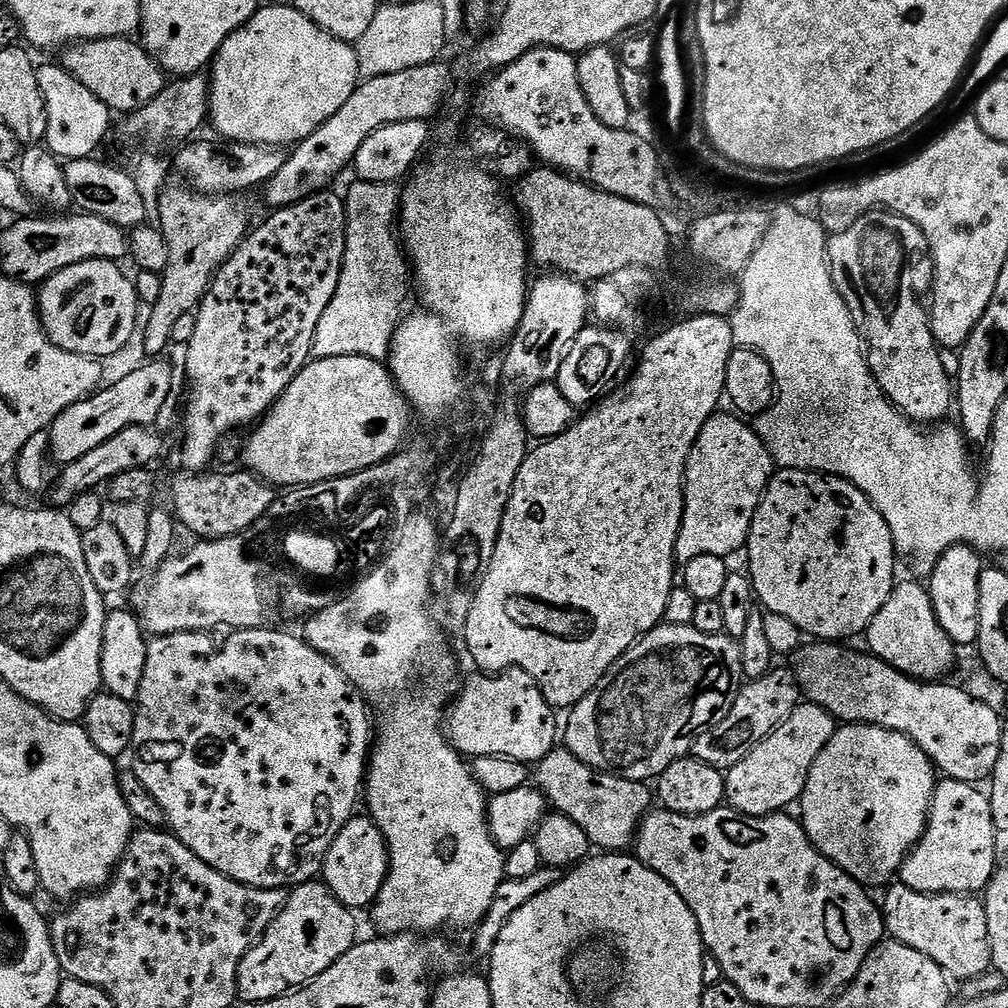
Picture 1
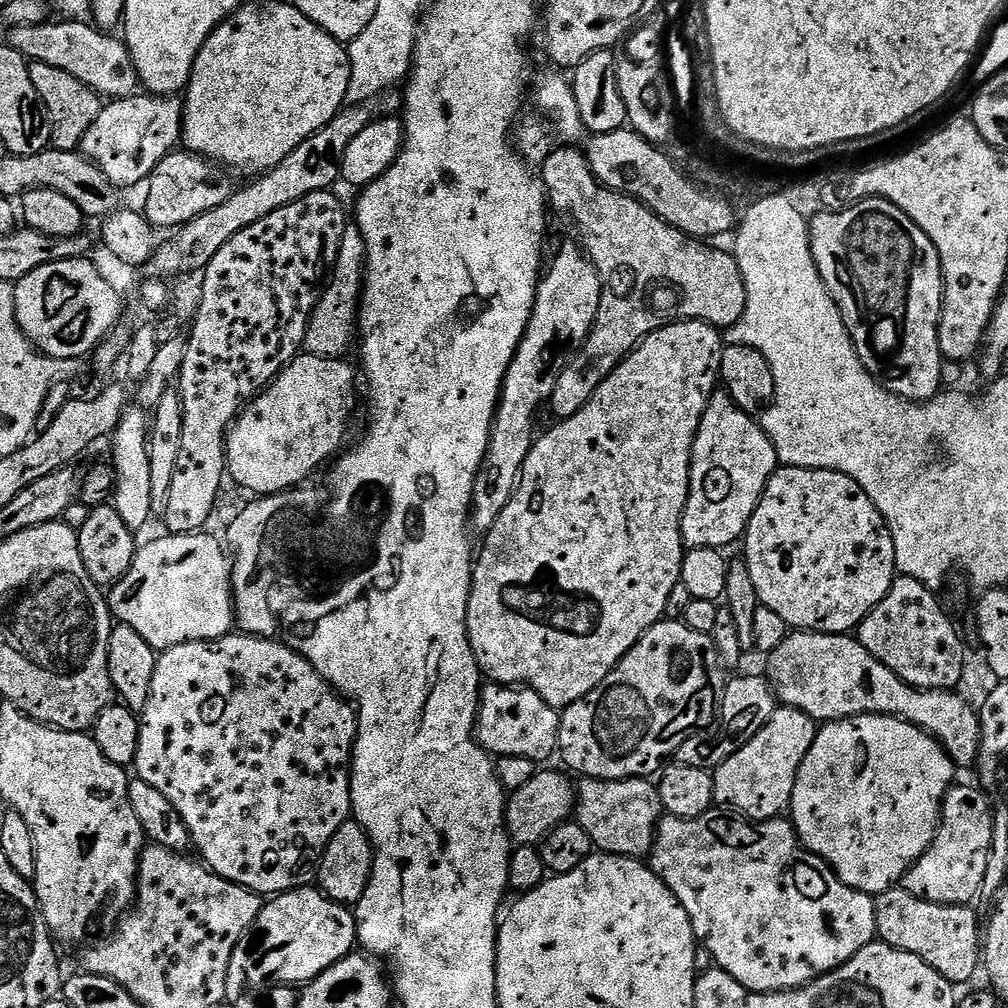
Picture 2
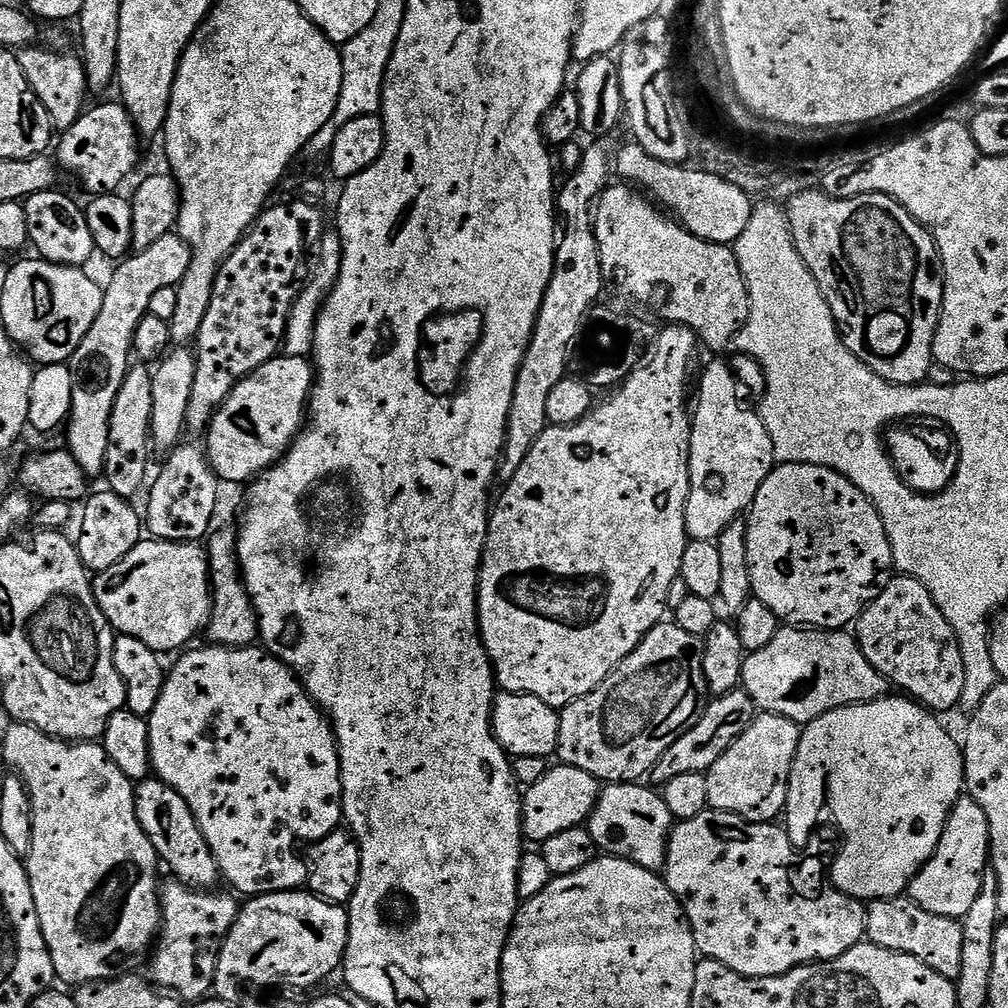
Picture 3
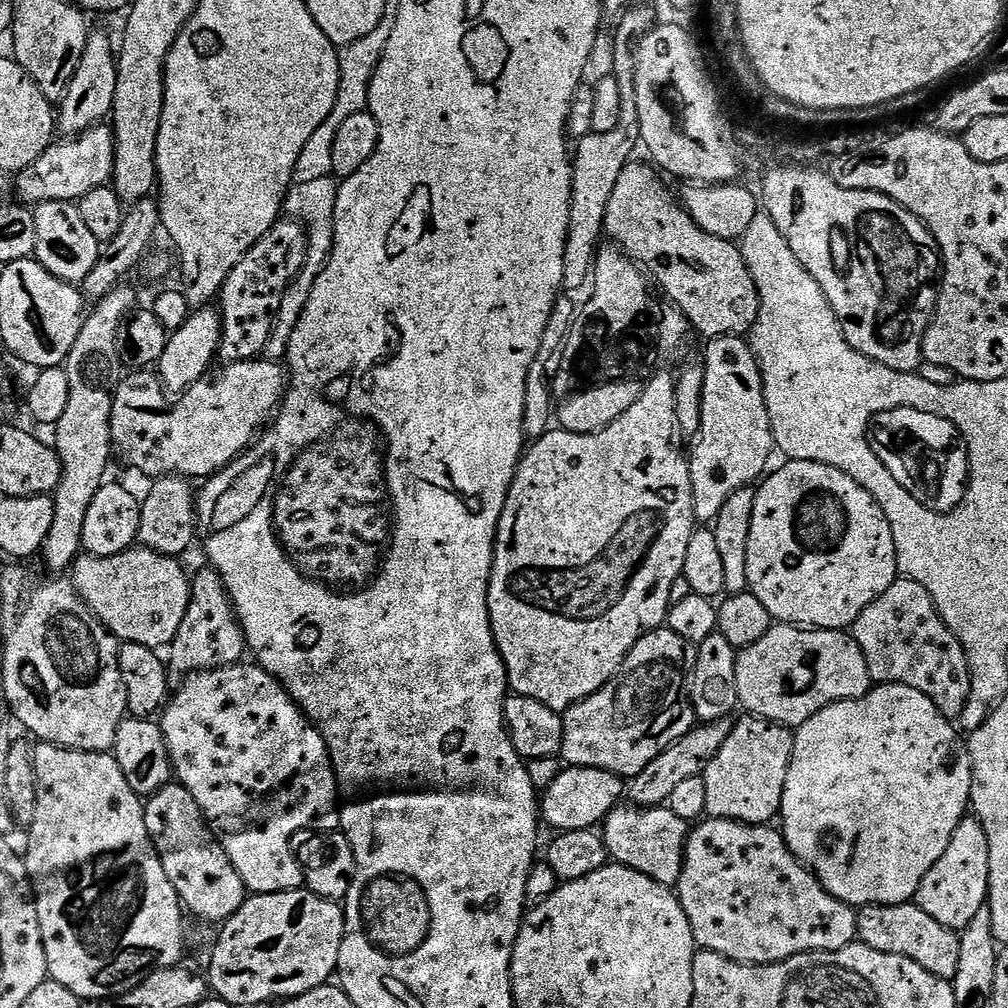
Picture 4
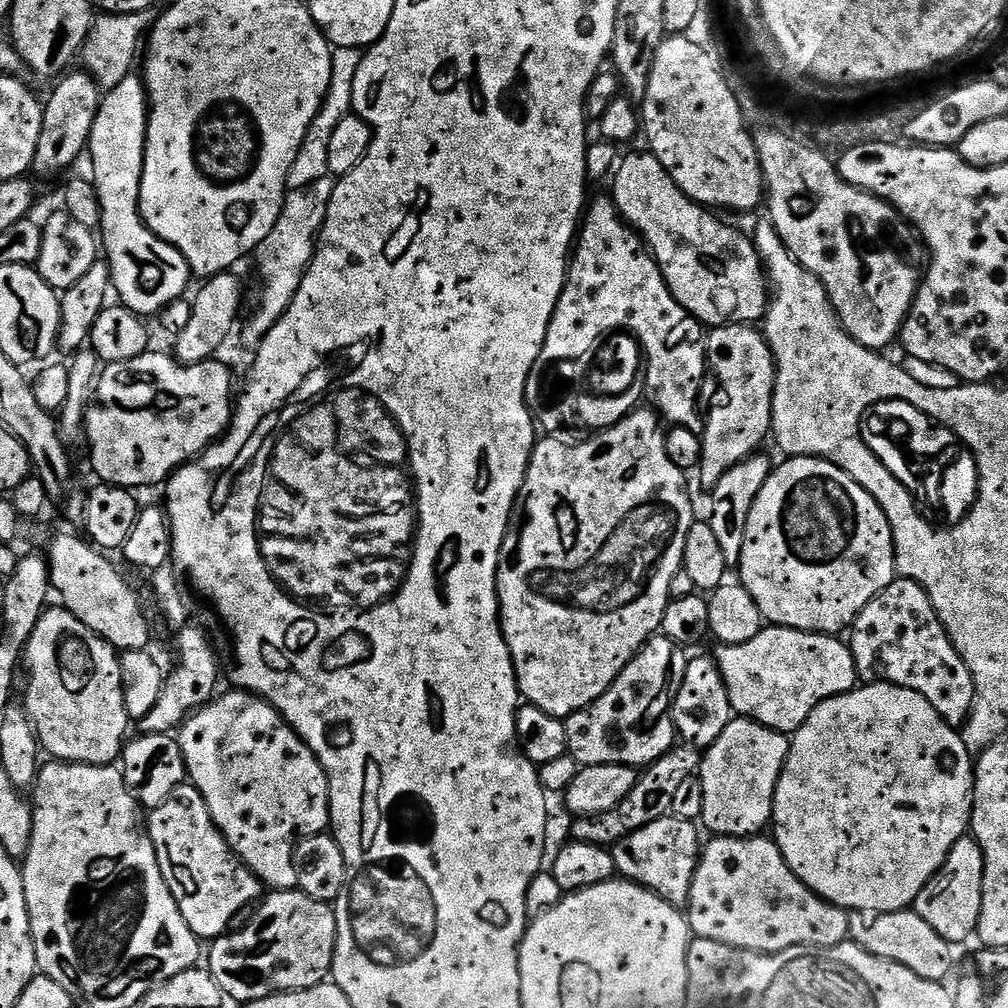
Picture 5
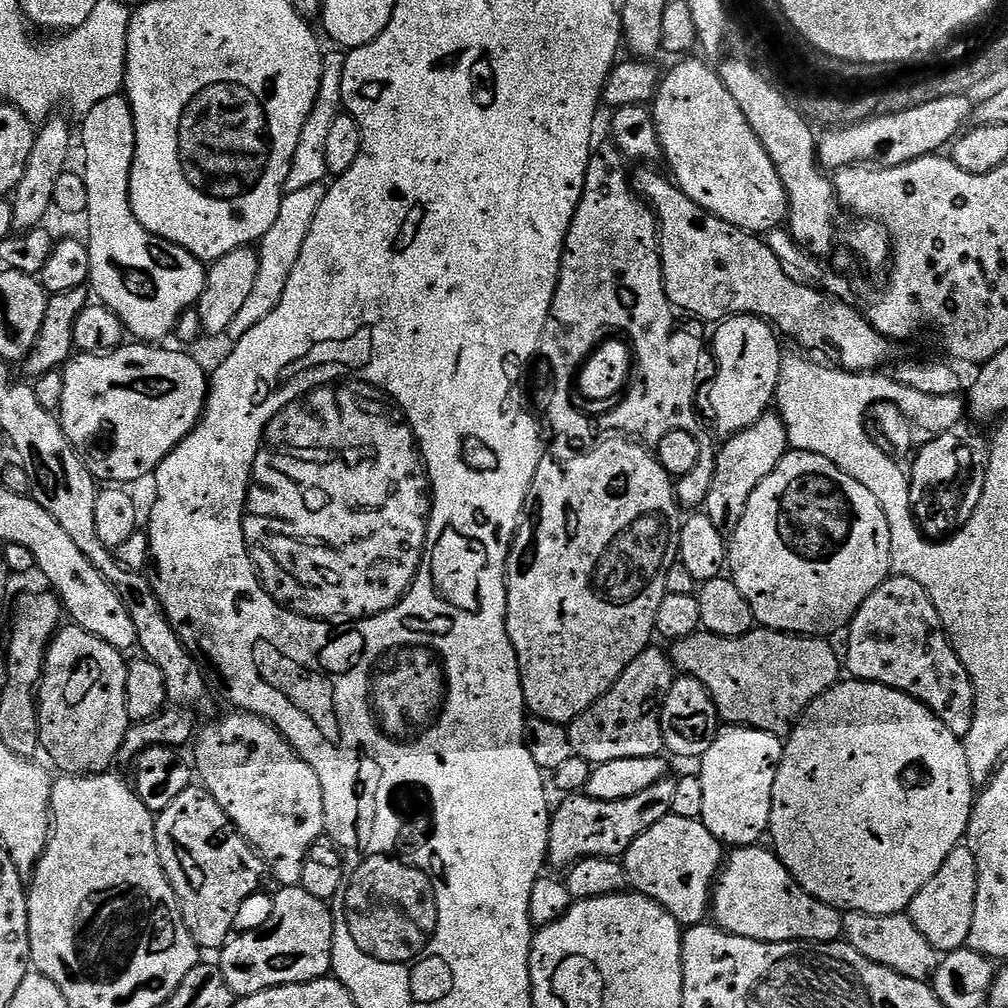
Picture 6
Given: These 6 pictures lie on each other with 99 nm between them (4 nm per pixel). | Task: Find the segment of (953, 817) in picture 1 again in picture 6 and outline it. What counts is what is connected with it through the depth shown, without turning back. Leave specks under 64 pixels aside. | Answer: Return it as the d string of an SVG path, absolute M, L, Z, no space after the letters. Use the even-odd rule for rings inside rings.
M961 846L948 855L946 862L942 862L938 874L934 874L934 878L930 878L930 882L926 882L918 894L914 894L914 902L910 902L906 914L936 952L953 952L967 945L970 922L974 922L974 898L977 890L974 854L967 846Z

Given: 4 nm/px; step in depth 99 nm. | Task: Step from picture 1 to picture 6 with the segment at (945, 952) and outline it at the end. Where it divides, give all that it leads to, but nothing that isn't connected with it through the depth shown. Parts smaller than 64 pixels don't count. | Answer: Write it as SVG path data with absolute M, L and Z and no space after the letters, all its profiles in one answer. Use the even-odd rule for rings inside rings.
M844 912L843 939L862 958L870 958L878 966L886 966L894 970L894 974L902 974L906 978L915 980L931 981L936 968L940 964L941 953L926 942L926 938L914 926L914 922L907 914L862 914L861 912Z

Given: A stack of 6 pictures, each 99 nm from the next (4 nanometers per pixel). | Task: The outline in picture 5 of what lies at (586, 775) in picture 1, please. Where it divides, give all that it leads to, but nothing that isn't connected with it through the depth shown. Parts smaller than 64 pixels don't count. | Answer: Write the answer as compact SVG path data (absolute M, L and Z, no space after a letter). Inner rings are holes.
M666 815L658 818L658 822L650 822L650 826L642 826L642 830L631 832L626 838L622 838L612 848L612 857L616 863L616 871L623 879L631 880L634 884L641 884L649 888L654 894L658 894L666 902L677 906L688 903L688 887L696 873L696 862L702 851L702 839L696 833L697 825L690 820L683 820L674 815Z

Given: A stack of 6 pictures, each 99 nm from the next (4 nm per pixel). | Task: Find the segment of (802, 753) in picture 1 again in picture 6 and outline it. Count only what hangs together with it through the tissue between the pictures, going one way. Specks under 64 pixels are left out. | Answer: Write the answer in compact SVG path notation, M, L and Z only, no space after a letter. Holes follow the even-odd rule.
M728 726L717 732L710 750L699 757L698 775L702 782L702 814L700 821L718 838L721 844L732 848L750 848L761 843L769 831L768 823L772 813L774 778L784 753L785 741L777 733L763 732L757 728Z

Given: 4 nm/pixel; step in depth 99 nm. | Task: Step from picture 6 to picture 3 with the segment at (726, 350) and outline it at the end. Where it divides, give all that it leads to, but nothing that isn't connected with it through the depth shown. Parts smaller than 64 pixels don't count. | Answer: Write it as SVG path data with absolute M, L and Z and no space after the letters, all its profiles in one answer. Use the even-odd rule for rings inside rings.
M716 360L713 364L708 364L704 368L704 373L700 376L700 389L694 392L694 411L692 417L692 437L690 438L690 454L688 455L688 473L690 474L690 490L688 491L688 501L686 502L686 530L689 537L693 540L710 540L719 541L724 531L739 518L740 515L747 513L751 509L752 504L756 500L758 490L762 486L762 482L766 482L766 478L772 473L774 465L777 463L774 454L774 442L770 442L770 434L766 430L766 426L762 422L759 411L747 408L740 401L740 388L736 385L736 376L732 373L732 368L722 361Z

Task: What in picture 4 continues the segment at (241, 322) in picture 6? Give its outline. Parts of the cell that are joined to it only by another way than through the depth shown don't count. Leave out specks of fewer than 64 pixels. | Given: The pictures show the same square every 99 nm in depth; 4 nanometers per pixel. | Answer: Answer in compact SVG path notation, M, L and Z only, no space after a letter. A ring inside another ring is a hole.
M332 176L318 178L314 182L292 184L288 195L284 198L283 211L293 220L300 221L308 231L308 249L302 270L294 278L294 282L284 291L282 306L278 306L278 314L274 322L274 330L270 334L267 359L277 362L285 359L290 342L290 334L294 334L294 326L302 318L302 310L306 310L306 302L310 302L310 290L314 290L314 282L318 274L326 266L330 250L334 246L334 206L338 202L340 184Z

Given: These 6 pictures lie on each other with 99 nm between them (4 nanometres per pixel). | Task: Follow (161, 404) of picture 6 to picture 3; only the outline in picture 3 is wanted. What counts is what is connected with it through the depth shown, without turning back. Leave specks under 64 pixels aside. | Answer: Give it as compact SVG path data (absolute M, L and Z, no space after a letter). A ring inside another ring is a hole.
M275 356L270 362L258 366L254 374L244 377L234 386L226 402L216 409L208 423L206 433L206 455L212 468L221 481L229 480L232 484L251 481L265 473L274 464L279 464L300 435L305 423L306 413L310 408L314 385L314 364L307 356Z

